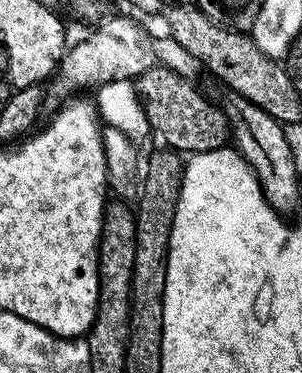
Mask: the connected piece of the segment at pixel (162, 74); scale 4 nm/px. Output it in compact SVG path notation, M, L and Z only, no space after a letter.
M156 64L139 78L133 79L134 91L146 113L151 131L163 138L165 145L179 152L203 154L223 149L231 141L230 124L217 105L208 102L191 79Z

